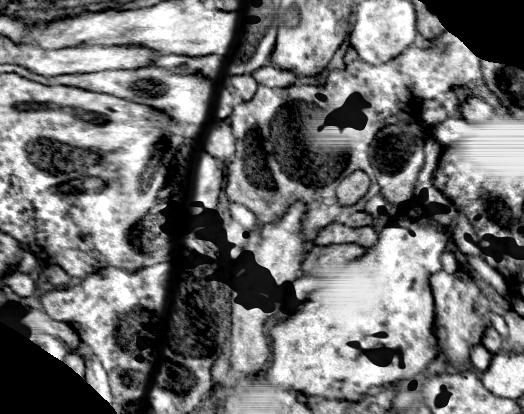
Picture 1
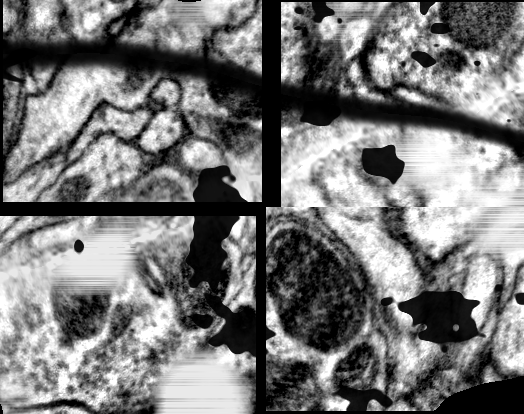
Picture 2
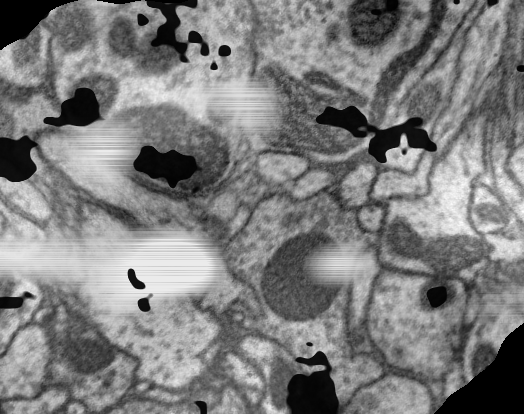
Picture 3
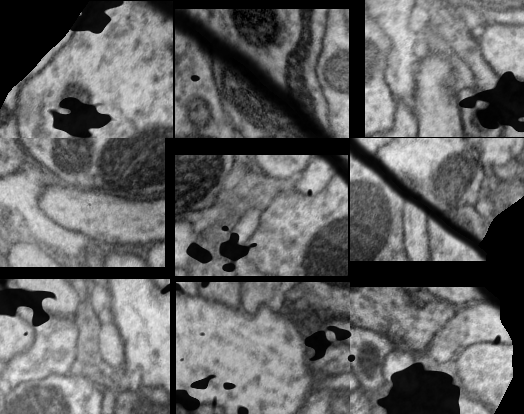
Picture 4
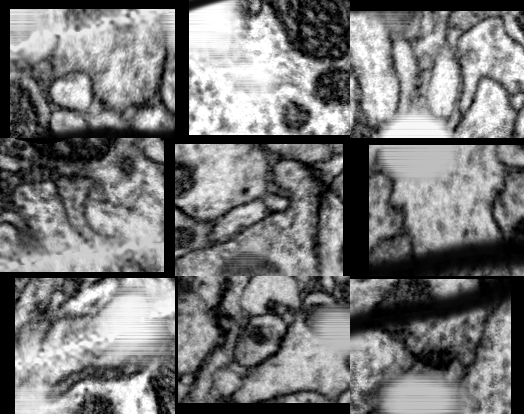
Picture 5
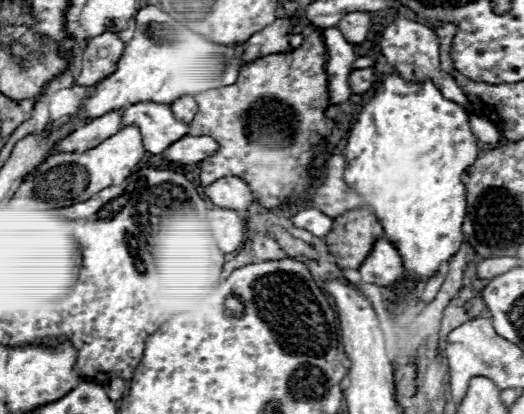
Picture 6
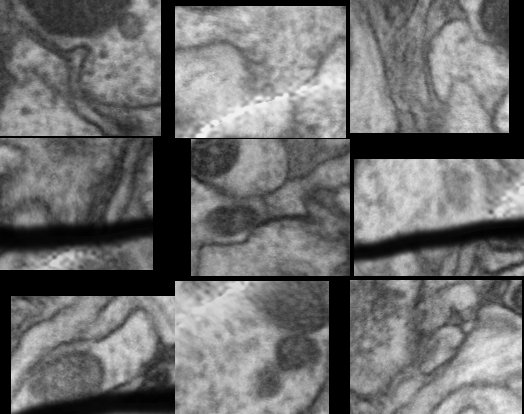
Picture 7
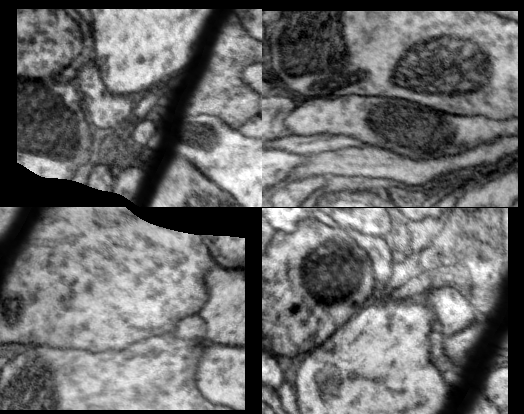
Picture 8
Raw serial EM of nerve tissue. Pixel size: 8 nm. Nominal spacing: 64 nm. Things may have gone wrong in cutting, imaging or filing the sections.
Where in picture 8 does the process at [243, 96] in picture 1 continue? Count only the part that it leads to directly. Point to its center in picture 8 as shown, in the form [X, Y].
[257, 127]

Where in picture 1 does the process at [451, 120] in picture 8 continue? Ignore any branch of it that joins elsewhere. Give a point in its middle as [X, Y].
[194, 98]

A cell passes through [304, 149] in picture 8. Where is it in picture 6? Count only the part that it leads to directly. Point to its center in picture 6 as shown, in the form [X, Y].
[87, 137]

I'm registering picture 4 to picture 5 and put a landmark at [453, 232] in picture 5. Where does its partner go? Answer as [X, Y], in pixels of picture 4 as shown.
[217, 356]

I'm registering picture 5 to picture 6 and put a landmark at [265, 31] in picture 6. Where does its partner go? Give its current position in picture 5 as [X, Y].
[254, 199]

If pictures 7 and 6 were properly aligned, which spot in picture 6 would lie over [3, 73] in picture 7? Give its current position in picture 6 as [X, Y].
[374, 51]

